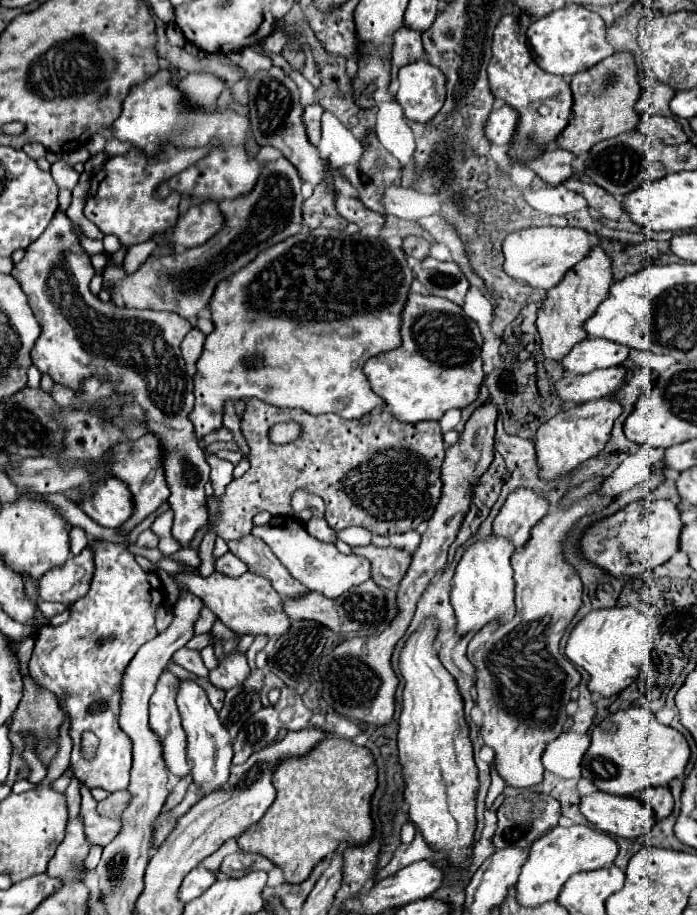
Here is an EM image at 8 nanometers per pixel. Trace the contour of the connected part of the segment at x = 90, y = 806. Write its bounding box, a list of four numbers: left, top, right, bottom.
[79,786,119,848]

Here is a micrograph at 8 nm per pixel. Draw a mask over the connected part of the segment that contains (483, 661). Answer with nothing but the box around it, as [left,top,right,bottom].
[467,480,611,786]

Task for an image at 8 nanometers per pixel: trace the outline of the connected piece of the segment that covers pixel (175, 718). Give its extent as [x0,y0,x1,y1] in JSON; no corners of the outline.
[149,670,189,778]

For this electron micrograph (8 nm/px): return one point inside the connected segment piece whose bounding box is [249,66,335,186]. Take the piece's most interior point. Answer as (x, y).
(275, 111)

